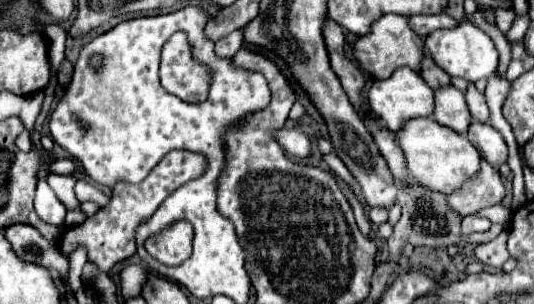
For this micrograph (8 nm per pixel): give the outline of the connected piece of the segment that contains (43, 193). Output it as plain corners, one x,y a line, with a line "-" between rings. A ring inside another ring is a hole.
42,166
42,172
40,172
40,182
38,182
38,190
36,190
36,200
34,200
34,208
36,208
36,214
52,224
52,226
60,226
64,222
64,216
66,216
66,208
64,204
56,198
56,194
50,190
50,186
46,184
46,166

